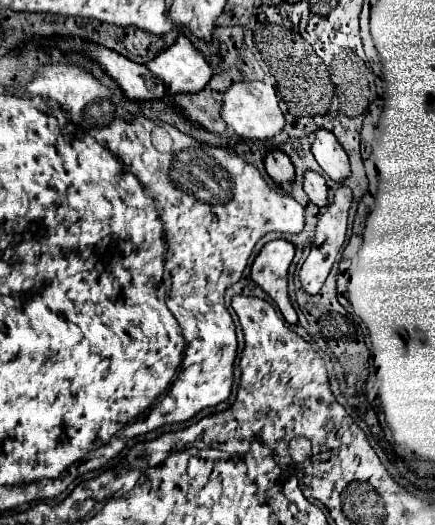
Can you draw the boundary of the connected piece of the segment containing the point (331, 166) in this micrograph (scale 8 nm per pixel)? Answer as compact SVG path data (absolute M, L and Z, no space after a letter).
M317 129L315 131L315 141L311 145L311 151L317 159L317 163L321 165L321 169L337 183L341 183L343 179L349 177L351 167L349 167L349 157L343 151L343 147L339 145L339 141L335 139L335 135L331 131L325 129Z

